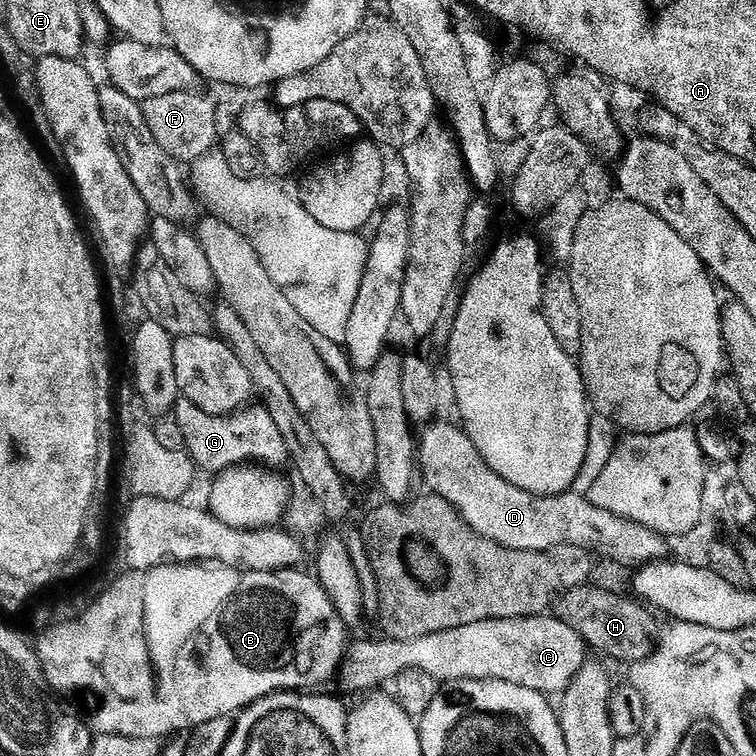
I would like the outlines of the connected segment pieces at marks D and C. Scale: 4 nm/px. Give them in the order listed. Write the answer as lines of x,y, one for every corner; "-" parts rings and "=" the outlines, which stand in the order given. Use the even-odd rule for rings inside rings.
428,424
421,430
420,438
418,434
418,476
419,479
420,476
424,479
424,484
428,487
425,489
448,503
477,535
510,550
541,552
562,546
585,548
597,557
605,556
610,563
621,564
629,570
645,564
655,564
667,557
664,555
668,552
669,541
665,537
646,530
646,526
638,526
638,522
615,516
606,510
598,510
598,506
594,506
583,495
532,496
529,492
520,492
517,488
512,488
484,466
484,461
474,450
463,427
453,424
=
552,614
539,616
523,616
509,620
487,620
486,622
470,622
470,626
458,626
450,630
442,630
434,634
415,638
383,638
375,644
372,640
364,640
356,644
343,657
340,668
340,688
344,692
367,693
377,686
409,670
420,673
429,681
451,682
453,680
497,680
498,682
514,682
514,686
526,686
526,690
545,694
563,693
563,690
581,665
586,662
586,645
584,639
564,624
563,619

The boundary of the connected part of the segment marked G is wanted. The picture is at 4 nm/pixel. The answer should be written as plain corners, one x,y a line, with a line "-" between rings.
183,398
175,401
175,408
176,428
180,431
181,438
184,439
184,444
182,443
183,451
188,453
188,457
196,465
197,469
204,471
205,468
209,474
215,474
217,472
224,472
228,468
248,466
253,462
260,466
267,466
272,470
279,469
279,464
282,464
282,466
288,464
286,442
279,438
271,438
272,440
268,440
268,432
270,436
270,421
267,415
247,416
247,411
241,410
239,412
229,412
227,416
211,416

